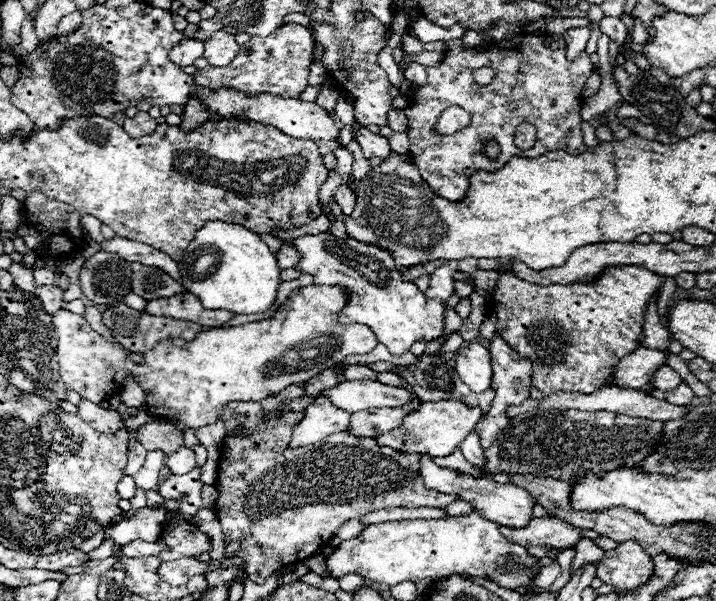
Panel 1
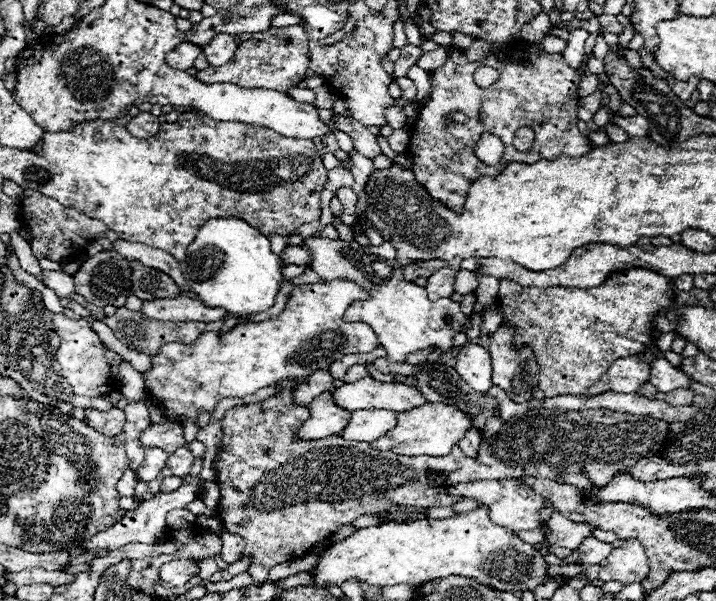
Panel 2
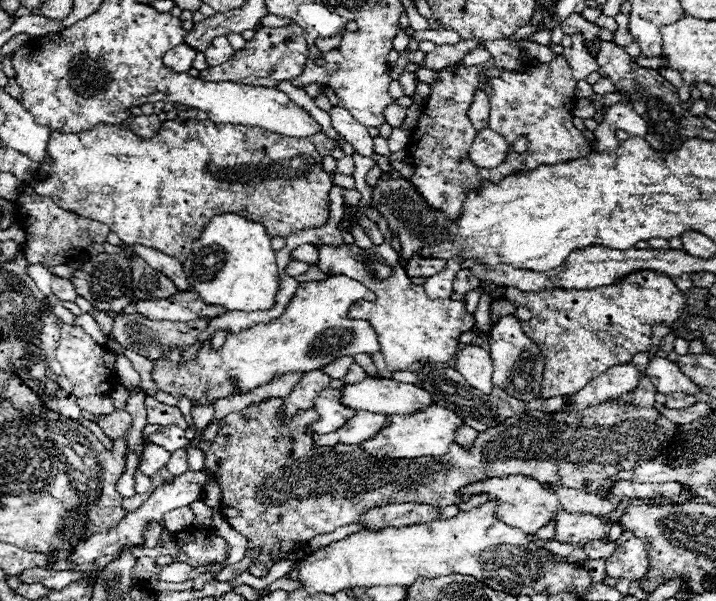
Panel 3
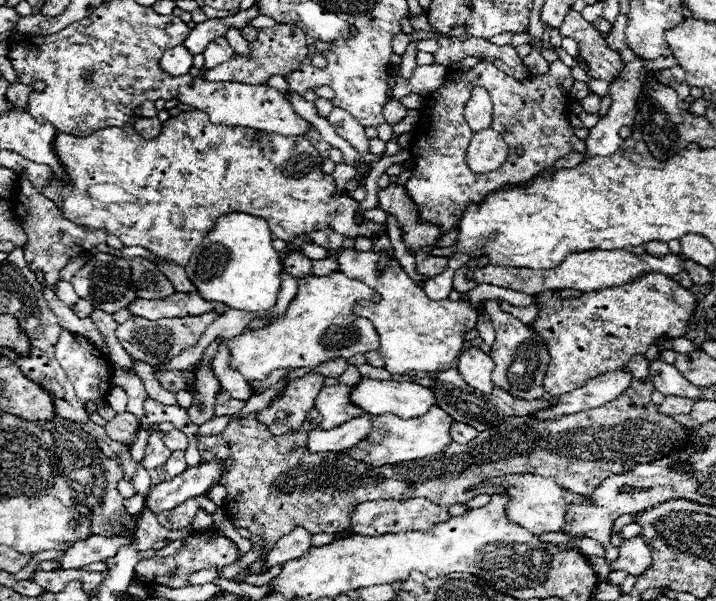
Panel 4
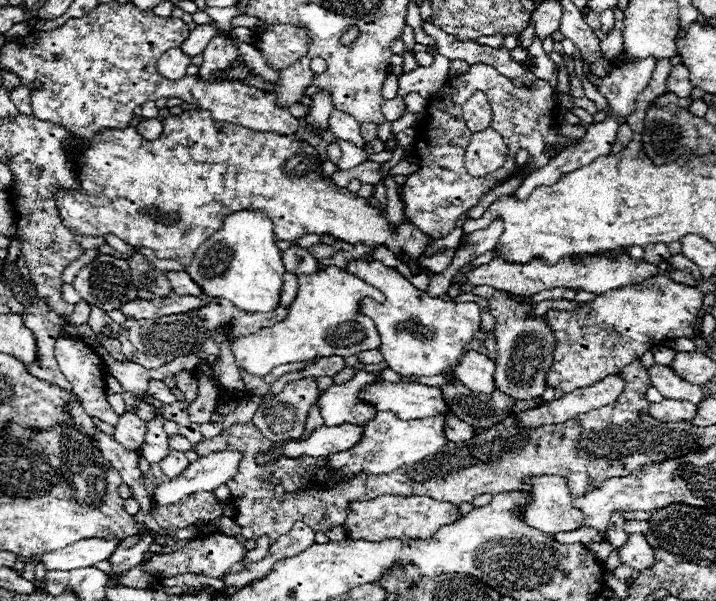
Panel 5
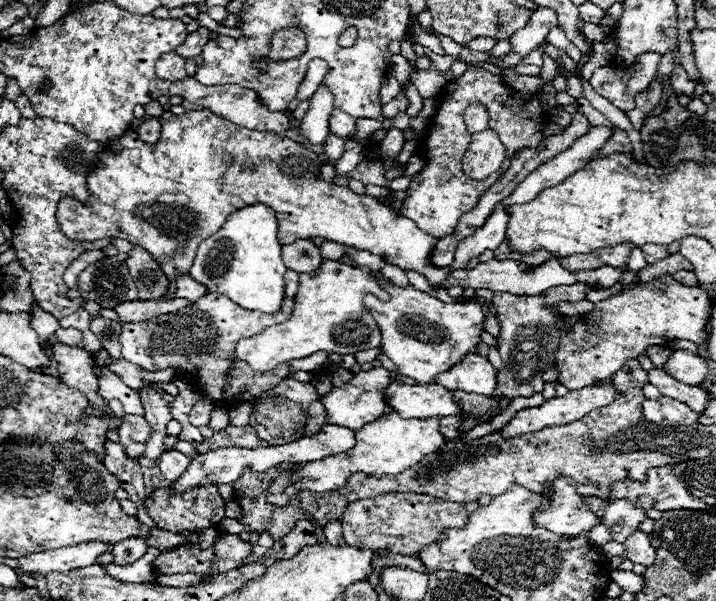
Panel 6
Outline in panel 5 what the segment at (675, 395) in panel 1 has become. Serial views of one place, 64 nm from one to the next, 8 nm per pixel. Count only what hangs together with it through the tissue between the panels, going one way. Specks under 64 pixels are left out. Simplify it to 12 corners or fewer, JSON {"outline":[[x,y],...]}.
{"outline":[[686,400],[650,404],[648,414],[660,422],[686,422],[696,406]]}

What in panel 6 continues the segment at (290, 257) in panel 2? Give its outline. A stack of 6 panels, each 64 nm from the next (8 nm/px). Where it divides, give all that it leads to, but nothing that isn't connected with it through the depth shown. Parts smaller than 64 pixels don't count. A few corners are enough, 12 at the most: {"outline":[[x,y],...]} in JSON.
{"outline":[[324,242],[320,254],[330,260],[344,256],[344,246],[336,242]]}

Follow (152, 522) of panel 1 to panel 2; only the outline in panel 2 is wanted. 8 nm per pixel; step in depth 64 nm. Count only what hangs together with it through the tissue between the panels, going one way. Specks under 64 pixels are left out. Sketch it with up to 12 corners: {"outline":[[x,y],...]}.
{"outline":[[182,478],[174,494],[156,492],[120,522],[84,542],[86,554],[130,542],[152,544],[166,514],[198,498],[202,478]]}

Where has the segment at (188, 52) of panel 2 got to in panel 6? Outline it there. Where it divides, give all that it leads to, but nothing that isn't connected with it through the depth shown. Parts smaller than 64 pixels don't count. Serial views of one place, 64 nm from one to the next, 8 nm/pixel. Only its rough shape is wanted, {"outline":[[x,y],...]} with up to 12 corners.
{"outline":[[176,52],[156,62],[156,76],[168,82],[186,78],[184,64]]}

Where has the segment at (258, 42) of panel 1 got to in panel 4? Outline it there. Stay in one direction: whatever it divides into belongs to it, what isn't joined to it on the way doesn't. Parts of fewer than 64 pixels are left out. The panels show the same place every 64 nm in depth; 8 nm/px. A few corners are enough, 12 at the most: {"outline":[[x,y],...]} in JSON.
{"outline":[[294,24],[258,30],[250,58],[236,54],[204,78],[266,84],[308,56]]}

